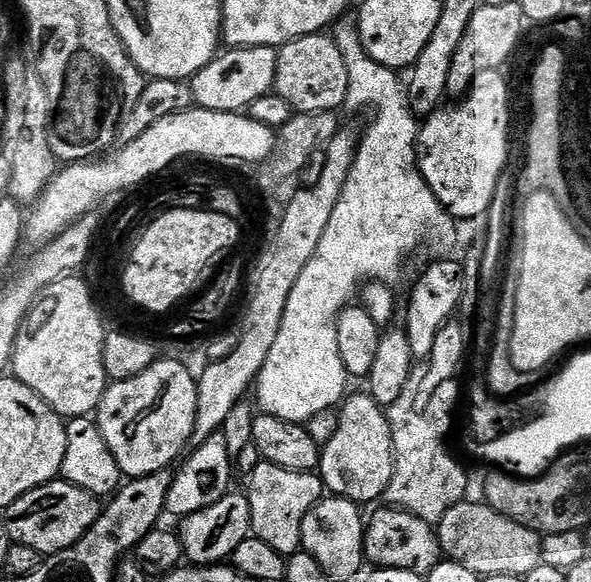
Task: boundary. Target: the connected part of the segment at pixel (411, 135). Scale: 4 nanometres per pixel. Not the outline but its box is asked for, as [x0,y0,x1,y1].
[256,24,455,423]

